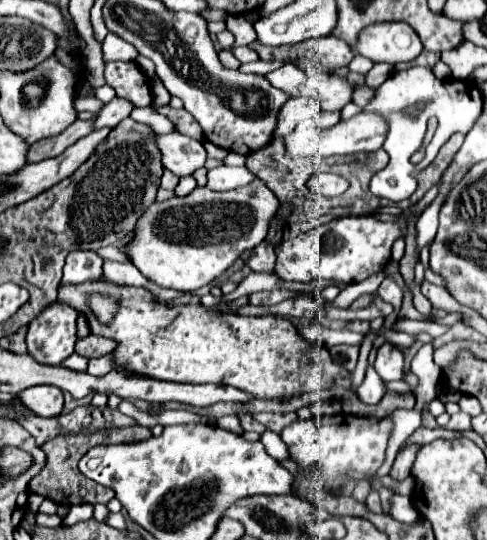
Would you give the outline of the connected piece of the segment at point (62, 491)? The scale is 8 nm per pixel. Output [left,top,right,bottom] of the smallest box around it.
[29,425,152,505]

